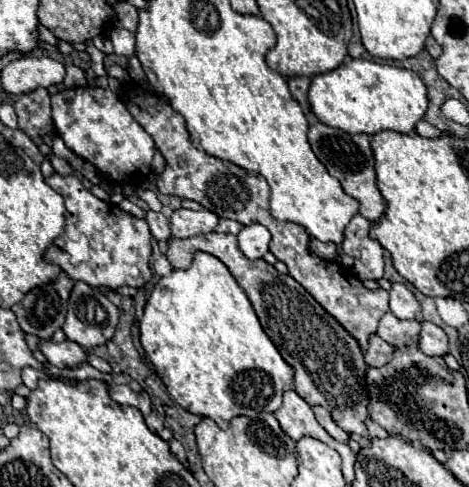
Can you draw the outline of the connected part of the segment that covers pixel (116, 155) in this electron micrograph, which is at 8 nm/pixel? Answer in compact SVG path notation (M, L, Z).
M75 87L61 89L51 97L53 123L57 135L65 145L79 157L93 163L103 175L127 183L147 178L135 178L135 173L143 176L151 166L155 155L155 143L151 135L129 115L127 107L117 99L111 89L103 87Z

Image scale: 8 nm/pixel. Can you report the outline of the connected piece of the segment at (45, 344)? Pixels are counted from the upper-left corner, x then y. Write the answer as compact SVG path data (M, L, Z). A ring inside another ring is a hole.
M41 339L39 351L55 367L75 367L77 363L85 361L85 349L69 339L63 339L61 343L53 343L51 339Z

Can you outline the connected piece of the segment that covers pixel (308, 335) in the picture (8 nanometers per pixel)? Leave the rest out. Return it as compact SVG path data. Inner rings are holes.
M211 231L187 239L171 237L167 241L165 255L175 269L187 269L195 251L211 253L219 261L223 261L241 289L247 293L265 333L275 343L283 359L293 365L295 391L299 393L299 397L303 397L309 405L325 407L343 431L369 437L369 431L363 423L367 419L369 405L365 383L367 363L363 359L359 343L291 275L277 273L277 269L265 259L247 259L239 249L235 235Z

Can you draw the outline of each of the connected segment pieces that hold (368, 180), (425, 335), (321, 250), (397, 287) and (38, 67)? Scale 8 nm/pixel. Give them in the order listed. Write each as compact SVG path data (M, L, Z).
M313 123L309 127L309 143L317 159L325 165L331 177L335 177L343 191L359 201L359 213L367 217L369 221L377 221L385 209L385 201L375 185L375 167L373 167L373 151L369 147L369 137L367 135L349 135L341 129L327 127L323 123Z
M421 321L421 331L419 331L419 349L425 355L447 355L449 345L447 345L447 335L441 327L429 321Z
M311 239L311 251L321 259L329 259L329 261L339 259L339 247L335 243L323 243L319 239Z
M393 283L389 291L389 309L399 319L415 319L415 315L421 311L419 301L413 297L413 293L403 283Z
M21 57L1 69L1 87L7 93L29 93L37 87L59 85L65 77L65 67L51 57Z

